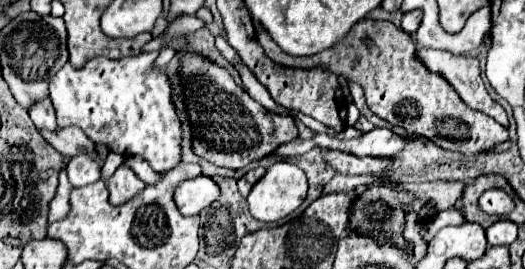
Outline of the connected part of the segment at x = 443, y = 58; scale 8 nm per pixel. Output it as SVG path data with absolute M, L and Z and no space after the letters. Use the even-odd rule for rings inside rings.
M417 47L415 53L417 53L417 59L419 59L431 73L441 75L441 77L457 91L457 95L465 101L465 105L469 105L469 107L475 109L475 111L481 111L481 113L493 117L493 119L495 119L497 123L501 123L503 127L509 125L509 119L507 119L505 109L489 97L489 93L487 93L487 89L485 89L485 85L483 85L481 71L479 71L479 59L477 59L477 57L469 57L469 55L457 55L457 57L455 57L455 55L449 53L449 51L443 51L443 49L427 49L427 47Z

